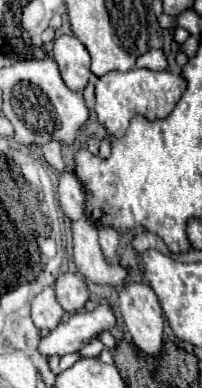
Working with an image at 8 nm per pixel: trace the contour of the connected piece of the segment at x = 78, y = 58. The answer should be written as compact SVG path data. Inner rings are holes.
M67 34L59 36L53 46L53 56L55 62L59 64L59 72L67 88L73 92L81 92L91 76L89 52L81 44L81 40Z

